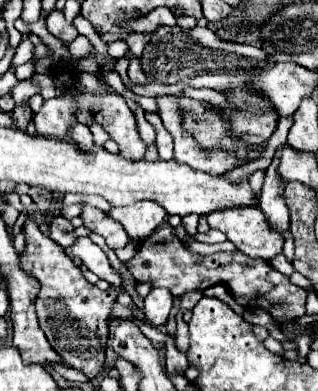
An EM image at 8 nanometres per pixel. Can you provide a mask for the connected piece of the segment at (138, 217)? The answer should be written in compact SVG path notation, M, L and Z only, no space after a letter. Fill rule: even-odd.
M142 200L132 206L112 208L108 212L108 216L112 216L116 222L120 222L132 240L140 242L146 236L150 236L150 232L154 232L154 228L164 220L166 210L160 204Z

